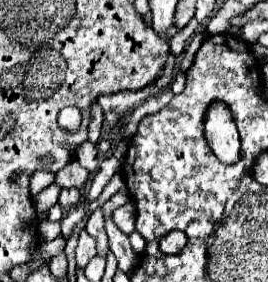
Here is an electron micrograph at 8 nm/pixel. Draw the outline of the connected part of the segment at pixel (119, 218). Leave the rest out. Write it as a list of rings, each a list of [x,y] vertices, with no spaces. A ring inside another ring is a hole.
[[[126,203],[126,205],[118,207],[118,209],[114,209],[112,217],[114,217],[114,223],[118,225],[118,229],[122,233],[130,235],[134,231],[134,205],[132,203]]]

